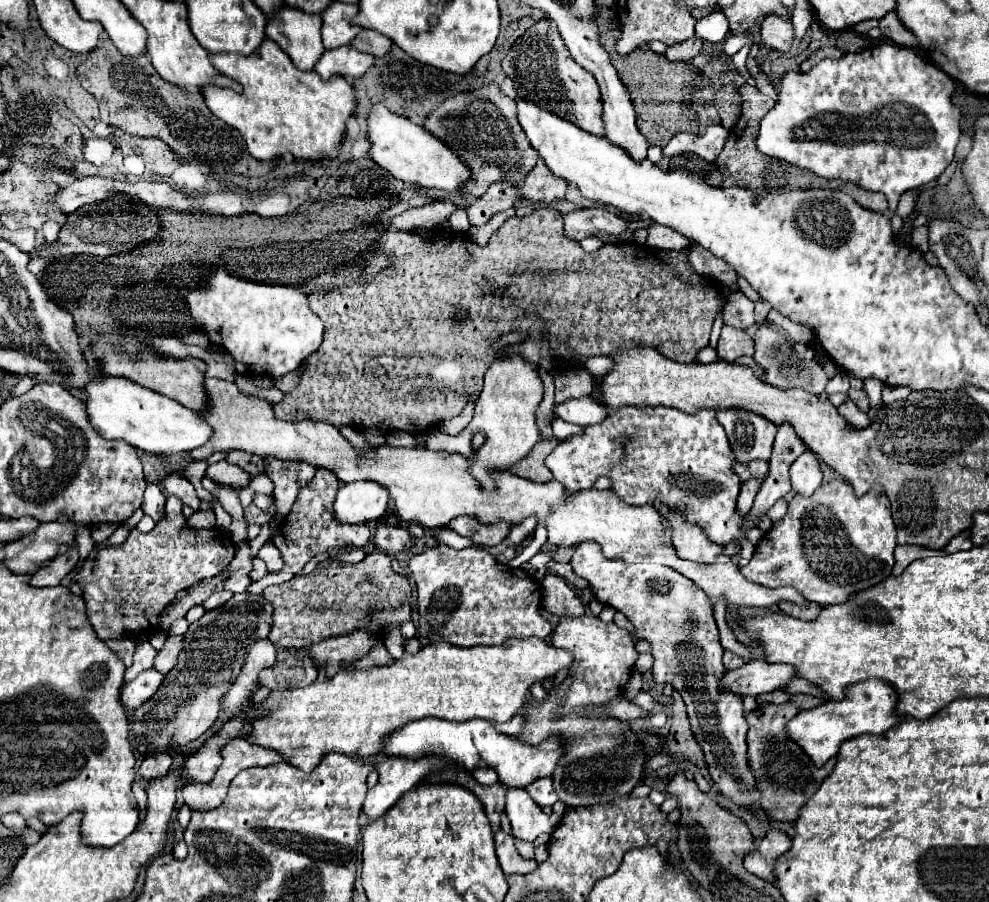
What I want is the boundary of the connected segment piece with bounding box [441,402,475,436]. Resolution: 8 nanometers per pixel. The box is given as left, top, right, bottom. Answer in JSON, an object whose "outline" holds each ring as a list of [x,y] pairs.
{"outline":[[[469,402],[459,416],[446,420],[442,424],[442,431],[452,436],[457,436],[471,422],[474,417],[474,409],[475,404]]]}

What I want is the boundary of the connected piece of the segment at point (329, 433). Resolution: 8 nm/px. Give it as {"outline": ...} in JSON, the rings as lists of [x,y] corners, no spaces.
{"outline":[[[206,378],[206,408],[200,412],[202,420],[206,420],[214,434],[202,446],[190,452],[192,460],[204,460],[214,452],[226,450],[242,450],[248,454],[256,454],[260,458],[284,458],[284,460],[302,460],[322,468],[330,468],[338,474],[342,482],[358,482],[372,480],[382,484],[392,502],[396,504],[396,512],[406,522],[418,522],[426,528],[446,526],[450,520],[458,516],[472,516],[484,524],[494,522],[510,522],[522,524],[528,516],[536,516],[538,522],[546,524],[548,542],[552,546],[576,546],[582,540],[594,540],[600,544],[606,560],[622,560],[624,564],[636,562],[656,562],[674,568],[682,576],[690,578],[700,590],[706,592],[712,604],[724,596],[726,606],[754,606],[754,608],[772,608],[782,600],[790,600],[798,606],[804,606],[806,600],[790,586],[782,588],[762,588],[760,584],[748,582],[738,566],[730,558],[718,558],[714,564],[690,564],[688,560],[678,560],[674,548],[662,546],[662,524],[660,514],[652,506],[624,506],[612,490],[578,490],[568,494],[566,488],[552,482],[530,482],[518,478],[510,472],[506,476],[498,476],[498,496],[482,496],[478,492],[478,484],[466,472],[466,460],[458,452],[432,452],[426,448],[392,448],[388,444],[380,446],[368,456],[360,458],[358,452],[344,440],[344,436],[326,422],[284,422],[276,420],[272,412],[272,404],[260,398],[248,398],[242,394],[234,382],[220,378]]]}

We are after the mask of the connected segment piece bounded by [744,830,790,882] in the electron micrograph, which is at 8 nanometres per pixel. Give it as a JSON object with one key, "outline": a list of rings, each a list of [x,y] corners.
{"outline":[[[768,830],[762,840],[756,842],[756,850],[744,856],[744,866],[748,872],[772,882],[772,868],[780,854],[790,848],[790,838],[782,830]]]}

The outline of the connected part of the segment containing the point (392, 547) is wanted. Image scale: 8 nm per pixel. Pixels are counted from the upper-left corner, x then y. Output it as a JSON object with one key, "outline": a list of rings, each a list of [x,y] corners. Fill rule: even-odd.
{"outline":[[[384,518],[378,522],[376,534],[374,534],[374,544],[382,548],[386,554],[396,554],[402,550],[408,550],[412,546],[412,538],[408,530],[394,528],[384,522]]]}

